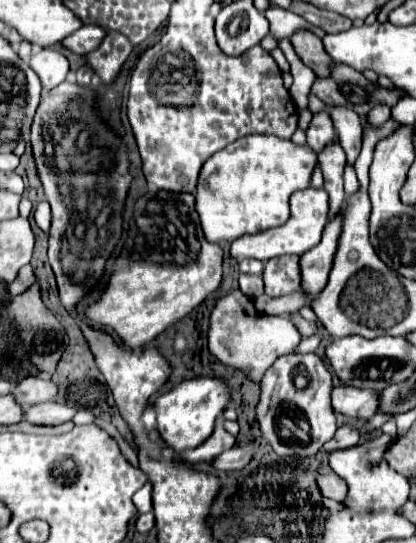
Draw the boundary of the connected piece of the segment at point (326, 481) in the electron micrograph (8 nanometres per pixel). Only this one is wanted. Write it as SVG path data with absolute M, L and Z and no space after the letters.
M331 471L331 473L319 473L317 475L317 487L321 491L323 497L335 499L335 501L343 501L345 493L347 493L347 485Z

